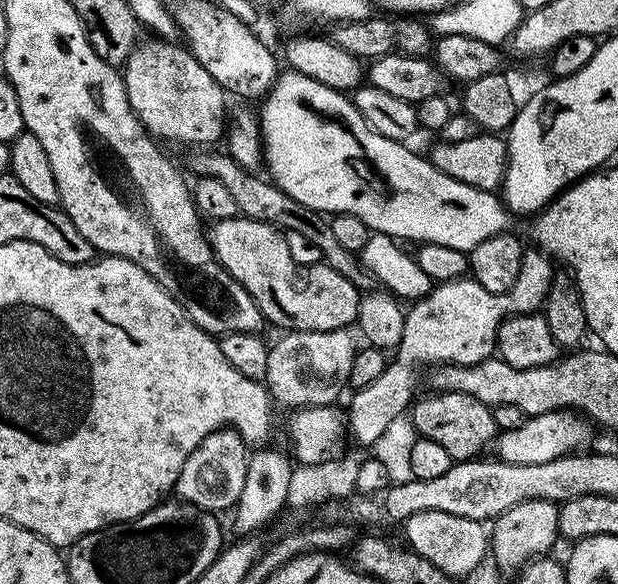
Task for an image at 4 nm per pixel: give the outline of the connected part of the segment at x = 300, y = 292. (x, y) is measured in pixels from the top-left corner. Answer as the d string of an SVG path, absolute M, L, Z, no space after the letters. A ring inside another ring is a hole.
M247 216L221 218L213 221L211 226L212 250L216 253L221 268L225 270L225 275L238 280L238 284L246 288L246 292L250 292L265 319L269 323L281 326L281 331L306 330L310 334L329 334L332 330L351 327L351 322L359 316L360 310L362 311L361 291L325 261L317 260L313 266L299 266L296 263L296 258L292 255L292 246L288 243L289 235L283 229Z

